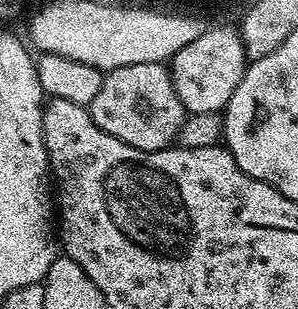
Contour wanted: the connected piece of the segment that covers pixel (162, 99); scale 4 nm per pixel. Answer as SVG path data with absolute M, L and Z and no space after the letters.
M166 63L124 65L105 72L100 93L92 97L88 110L92 121L96 121L104 133L141 151L163 151L171 146L177 140L188 114L176 93Z

